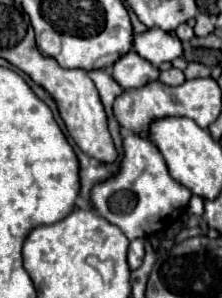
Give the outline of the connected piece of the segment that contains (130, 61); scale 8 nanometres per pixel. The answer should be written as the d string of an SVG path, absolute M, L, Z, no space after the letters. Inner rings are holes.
M129 51L111 67L111 77L123 89L129 89L129 87L143 87L149 81L155 81L159 77L159 71L149 61L139 57L135 51Z

